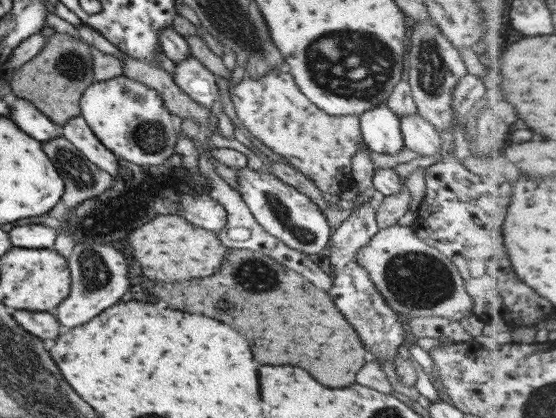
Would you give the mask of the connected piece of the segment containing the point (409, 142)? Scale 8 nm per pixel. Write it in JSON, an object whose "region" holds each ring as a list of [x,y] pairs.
{"region":[[[415,113],[409,117],[401,117],[399,121],[405,147],[427,157],[441,154],[441,134],[427,119]]]}

